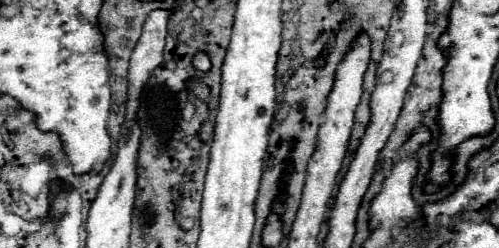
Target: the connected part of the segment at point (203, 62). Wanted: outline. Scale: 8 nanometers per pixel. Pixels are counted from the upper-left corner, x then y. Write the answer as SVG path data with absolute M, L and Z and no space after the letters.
M198 51L194 57L192 57L192 65L194 65L194 69L196 71L200 71L200 73L208 73L210 71L210 57L208 57L208 53L204 53L204 51Z

